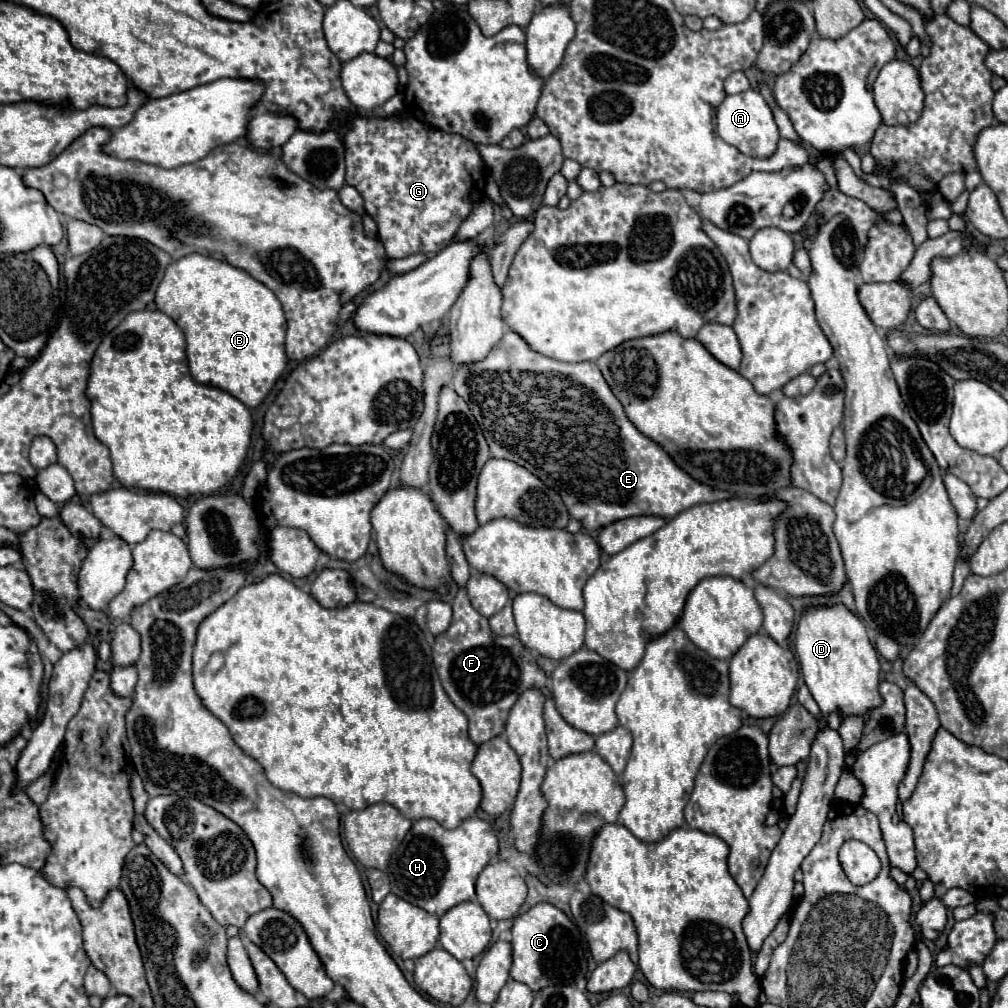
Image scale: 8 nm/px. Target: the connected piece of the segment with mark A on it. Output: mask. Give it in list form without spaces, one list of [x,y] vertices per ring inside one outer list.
[[[753,89],[725,97],[725,101],[717,109],[717,133],[725,143],[733,145],[743,155],[759,157],[759,159],[771,157],[781,139],[771,107],[767,105],[765,97]]]

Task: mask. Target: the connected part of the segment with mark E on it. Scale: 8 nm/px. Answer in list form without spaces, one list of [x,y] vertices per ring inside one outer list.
[[[507,331],[487,359],[461,365],[455,371],[453,389],[471,407],[473,417],[479,421],[483,437],[489,443],[491,455],[525,467],[547,487],[555,489],[571,517],[581,521],[585,531],[595,531],[635,515],[659,515],[669,519],[693,505],[731,497],[731,493],[711,489],[691,479],[657,443],[639,433],[593,361],[563,363],[543,357],[531,351],[517,333]]]

